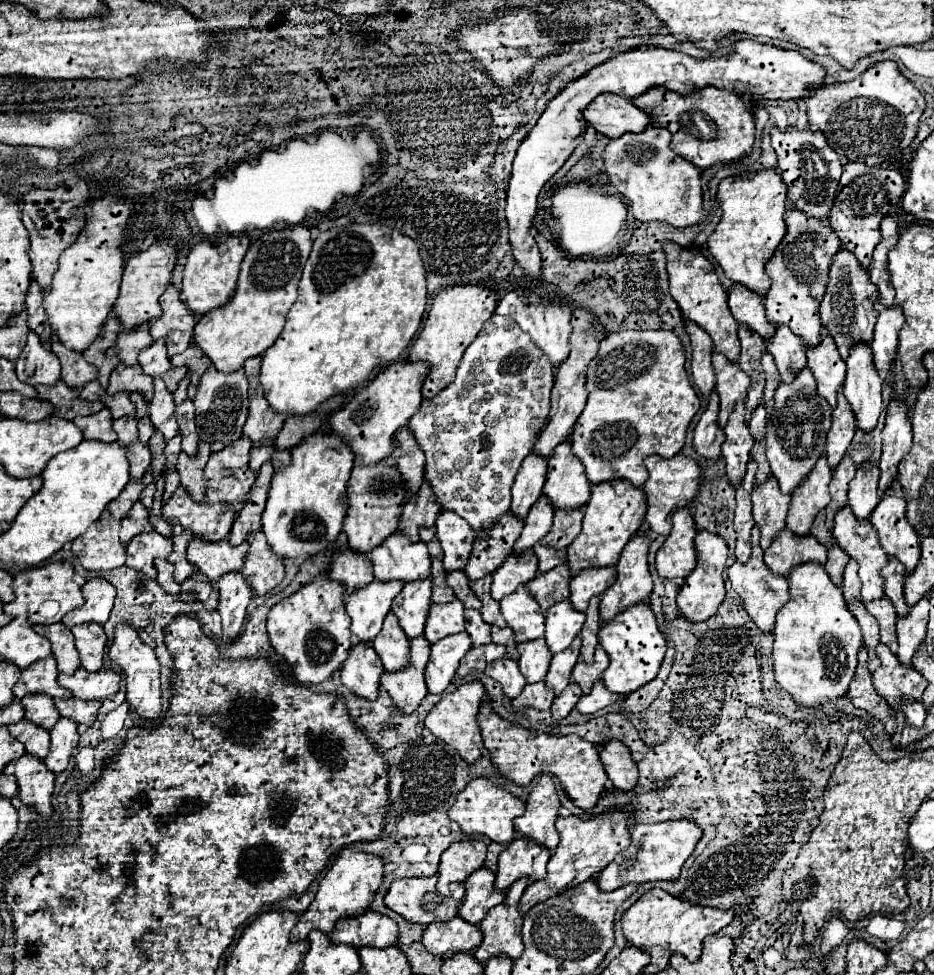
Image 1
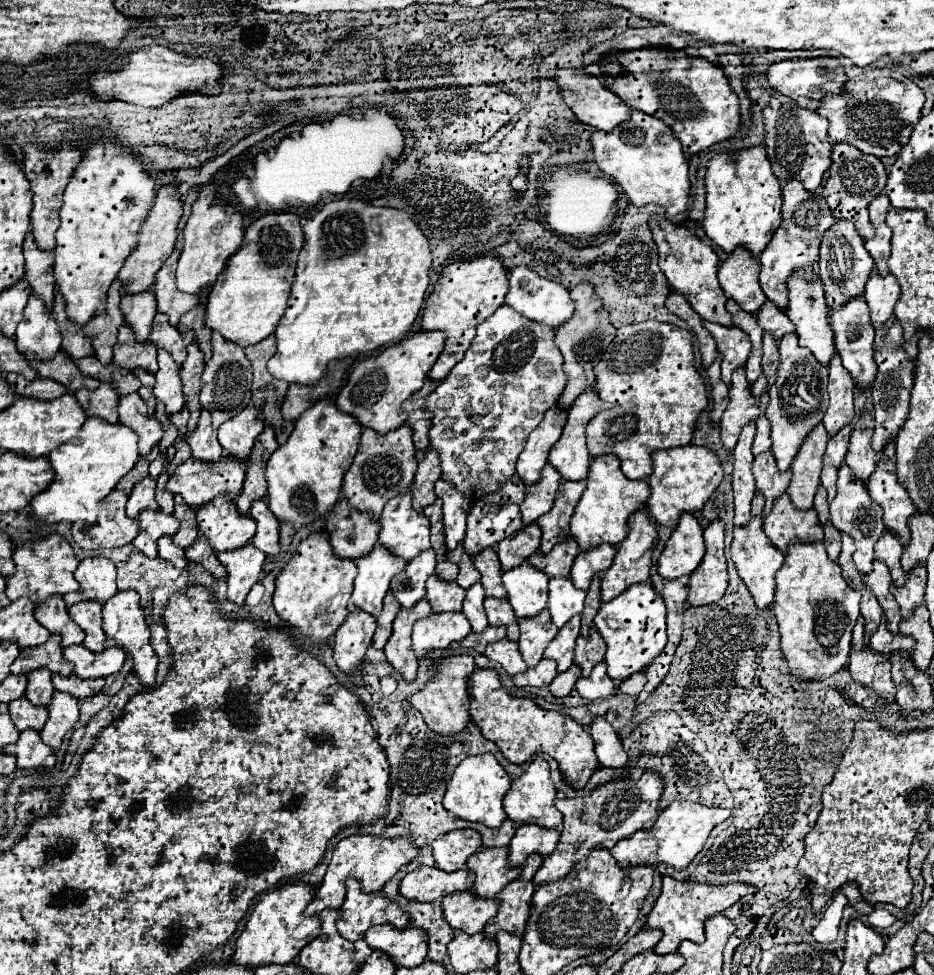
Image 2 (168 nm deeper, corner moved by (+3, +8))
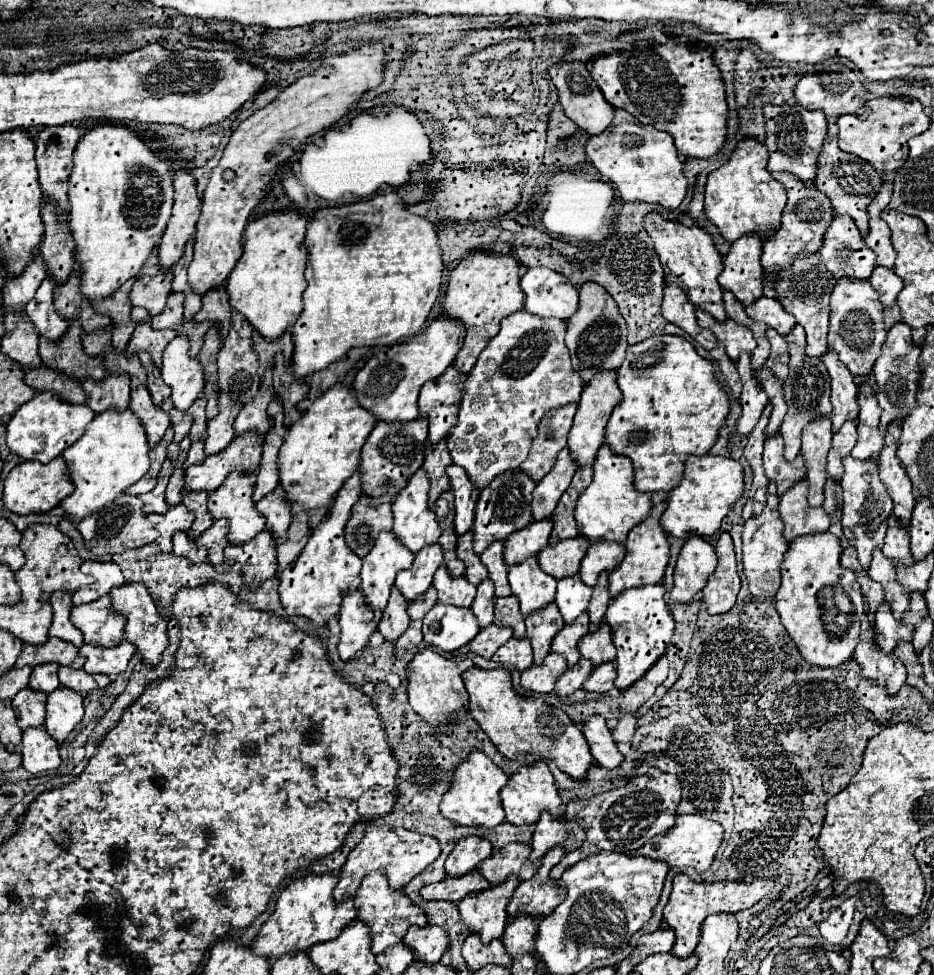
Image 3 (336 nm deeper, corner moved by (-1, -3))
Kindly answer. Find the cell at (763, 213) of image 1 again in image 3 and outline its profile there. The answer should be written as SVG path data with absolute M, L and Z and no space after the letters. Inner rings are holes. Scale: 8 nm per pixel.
M743 138L731 158L717 170L709 172L705 186L705 214L721 230L727 242L735 242L743 234L773 234L781 224L781 212L787 202L785 188L767 172L767 148L763 142Z

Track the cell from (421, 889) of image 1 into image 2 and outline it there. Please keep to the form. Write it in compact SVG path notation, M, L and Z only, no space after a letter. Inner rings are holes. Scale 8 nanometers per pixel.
M419 867L407 873L401 879L399 893L409 901L435 901L455 891L471 891L473 889L473 873L467 869L459 869L453 873L441 871L439 867Z

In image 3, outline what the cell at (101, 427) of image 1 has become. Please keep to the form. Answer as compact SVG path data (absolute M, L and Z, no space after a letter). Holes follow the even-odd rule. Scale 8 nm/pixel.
M109 374L101 384L93 384L93 380L83 380L83 388L89 394L89 408L97 414L103 410L117 406L125 410L129 406L129 376L127 374Z

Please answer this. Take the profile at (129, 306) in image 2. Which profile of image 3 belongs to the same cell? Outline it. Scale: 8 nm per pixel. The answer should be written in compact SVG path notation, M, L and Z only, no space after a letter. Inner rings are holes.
M157 248L151 252L147 262L137 274L137 282L133 284L133 290L129 294L133 306L143 306L151 312L151 316L159 314L165 308L165 300L171 292L173 272L163 270L159 264Z

